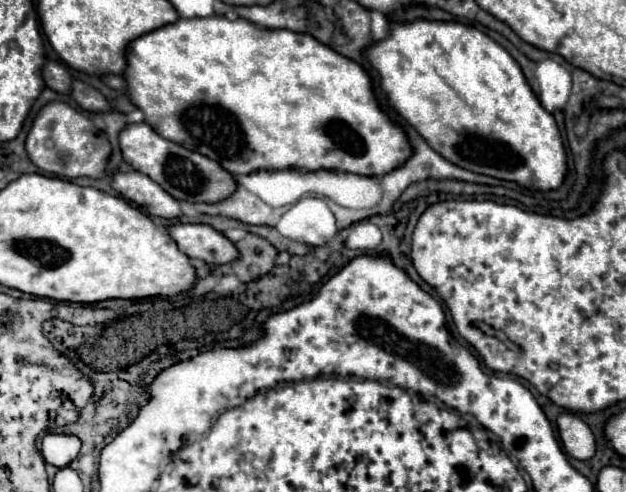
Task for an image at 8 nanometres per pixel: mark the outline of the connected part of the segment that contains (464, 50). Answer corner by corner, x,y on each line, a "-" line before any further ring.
427,20
393,22
389,38
379,40
371,48
367,48
367,58
373,64
373,68
377,68
379,76
381,76
381,90
387,94
389,104
415,130
419,130
419,134
423,134
423,138
427,138
427,142
431,144
433,150
439,150
439,154
443,154
443,158
447,158
449,162
455,162
457,166
463,166
465,170
471,170
471,172
477,172
477,174
517,182
519,186
529,188
529,190
557,190
563,184
563,180
567,176
567,152
565,152
565,146
563,146
563,140
561,140
561,134
559,134
555,118
541,106
539,98
529,88
529,84
527,84
525,76
523,76
523,70
511,58
511,54
503,46
499,46
495,40
491,40
487,34
483,34
481,30
477,30
473,26
459,24
459,22
427,22

